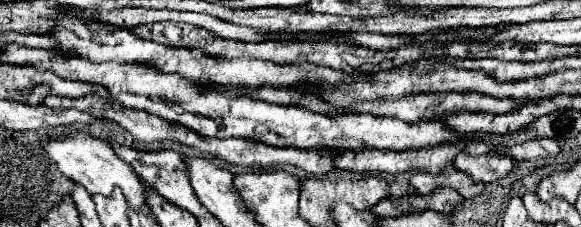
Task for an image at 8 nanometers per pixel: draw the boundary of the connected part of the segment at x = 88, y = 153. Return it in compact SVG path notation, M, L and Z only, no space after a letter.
M75 134L75 136L61 136L61 138L53 138L43 142L43 148L47 150L47 154L53 158L53 162L57 164L57 168L71 180L75 180L77 184L85 186L85 190L89 194L103 194L103 196L111 196L113 188L119 186L129 202L131 210L143 210L147 206L145 200L145 184L139 180L139 176L133 172L133 168L129 164L125 164L111 148L111 144L97 140L93 136L87 134Z

